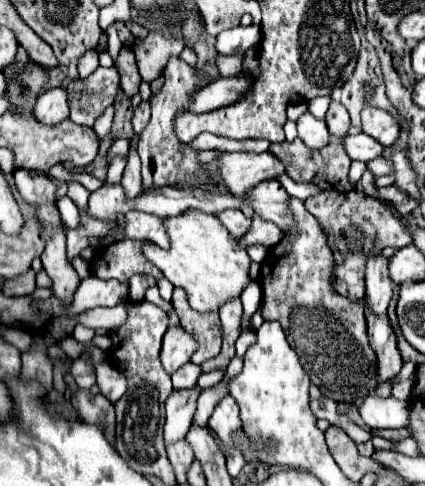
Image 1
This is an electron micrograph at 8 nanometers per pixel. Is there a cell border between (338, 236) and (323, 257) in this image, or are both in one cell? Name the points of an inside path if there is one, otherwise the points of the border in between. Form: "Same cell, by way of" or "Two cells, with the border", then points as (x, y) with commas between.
Two cells, with the border (307, 212), (310, 212), (319, 220), (323, 230), (327, 233), (328, 243), (335, 257), (334, 287), (339, 294)

